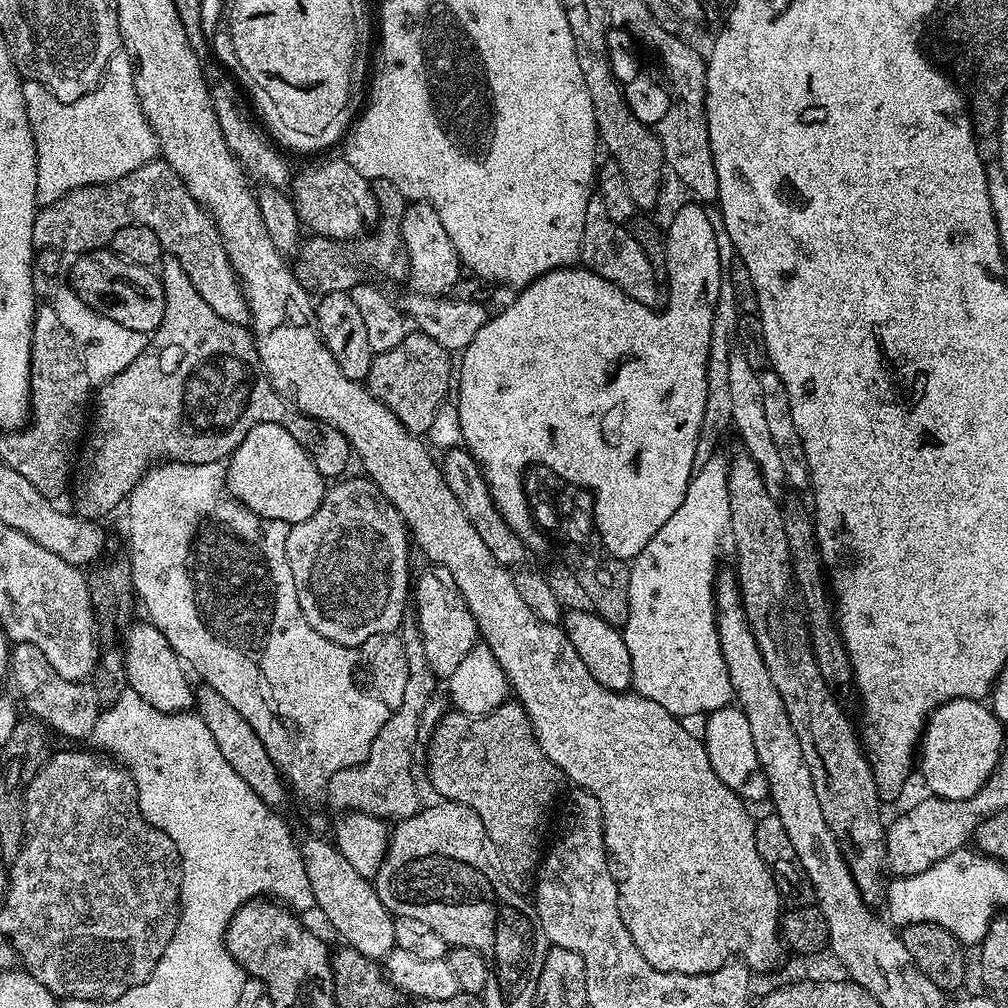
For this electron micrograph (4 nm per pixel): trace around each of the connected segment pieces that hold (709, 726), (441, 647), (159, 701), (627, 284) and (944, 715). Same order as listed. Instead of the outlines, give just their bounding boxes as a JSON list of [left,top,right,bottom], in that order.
[[702,706,769,802],[414,564,478,678],[123,622,194,712],[579,198,662,306],[918,700,1006,800]]

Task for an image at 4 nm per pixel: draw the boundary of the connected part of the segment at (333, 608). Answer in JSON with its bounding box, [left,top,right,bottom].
[286,478,410,650]

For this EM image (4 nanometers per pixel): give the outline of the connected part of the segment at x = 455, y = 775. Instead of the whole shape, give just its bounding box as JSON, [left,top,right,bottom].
[428,702,565,893]

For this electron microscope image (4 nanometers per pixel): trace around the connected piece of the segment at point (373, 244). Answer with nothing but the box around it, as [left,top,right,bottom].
[294,180,410,294]

